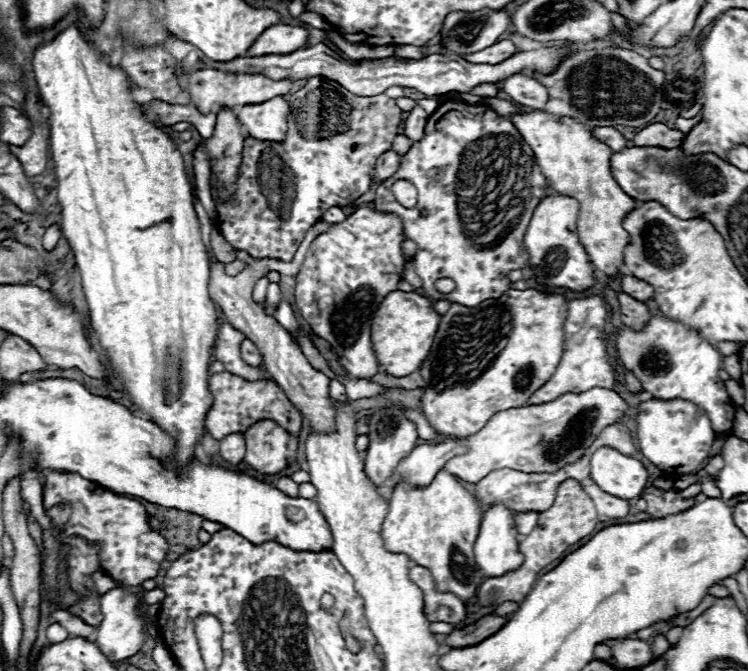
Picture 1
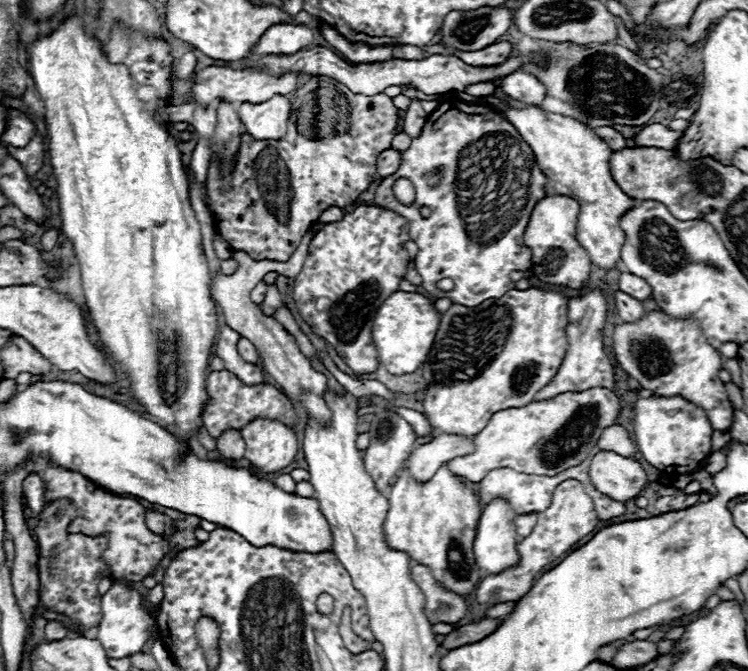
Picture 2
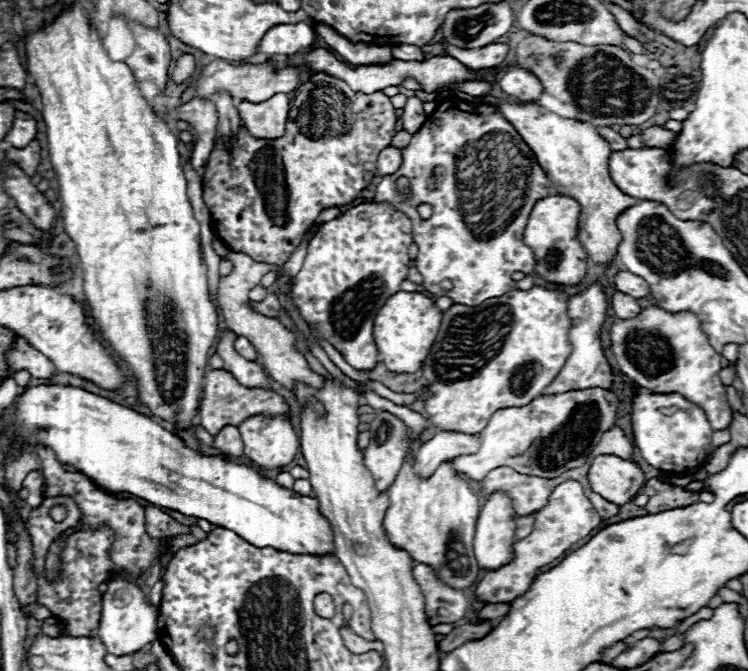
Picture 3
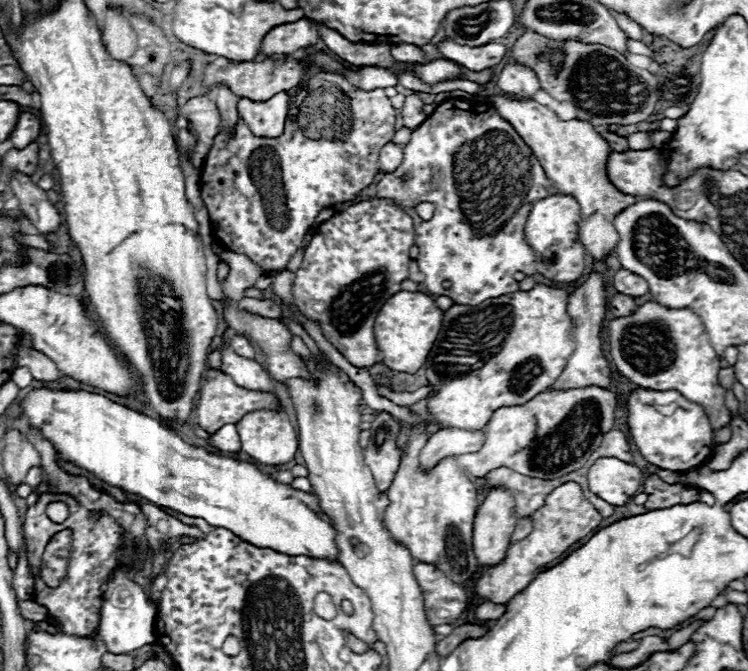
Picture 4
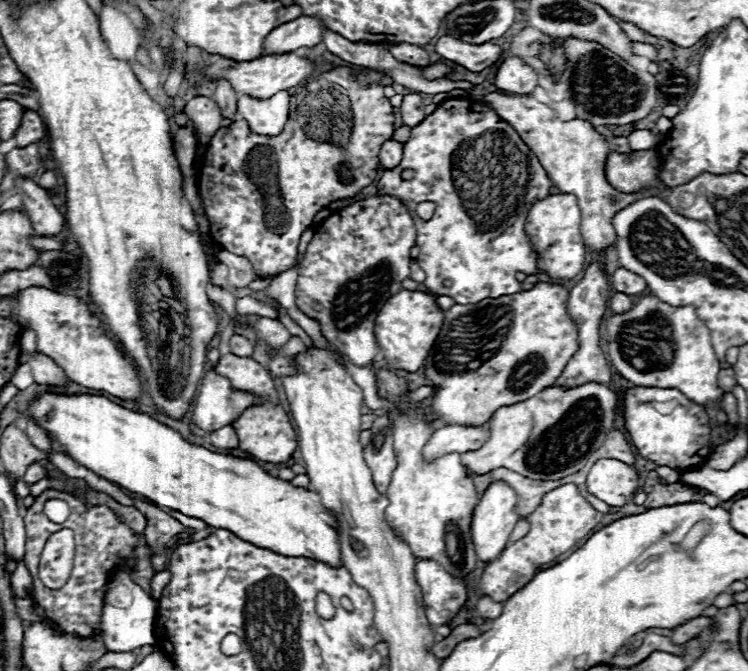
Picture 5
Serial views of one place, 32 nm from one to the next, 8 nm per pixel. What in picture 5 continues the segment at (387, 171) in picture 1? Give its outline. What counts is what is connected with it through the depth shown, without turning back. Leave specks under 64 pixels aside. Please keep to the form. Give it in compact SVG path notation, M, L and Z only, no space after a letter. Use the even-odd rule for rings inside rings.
M394 138L386 140L382 144L382 150L380 150L380 166L386 170L398 166L398 162L402 160L402 148L404 148L404 144L396 142Z

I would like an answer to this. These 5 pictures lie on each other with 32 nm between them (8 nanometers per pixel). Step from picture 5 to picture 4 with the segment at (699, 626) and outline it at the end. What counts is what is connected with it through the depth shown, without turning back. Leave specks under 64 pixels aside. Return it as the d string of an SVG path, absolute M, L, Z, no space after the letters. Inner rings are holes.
M696 620L696 622L692 622L692 624L684 626L684 628L678 628L678 630L668 638L670 646L672 646L672 648L680 648L682 644L686 644L686 642L690 640L690 636L692 636L704 622L706 622L706 620Z

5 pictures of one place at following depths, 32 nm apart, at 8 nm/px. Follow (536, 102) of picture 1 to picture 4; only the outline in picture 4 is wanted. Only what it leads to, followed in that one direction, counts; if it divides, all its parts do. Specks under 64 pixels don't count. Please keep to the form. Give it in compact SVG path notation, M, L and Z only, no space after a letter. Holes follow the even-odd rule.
M510 60L502 68L496 84L506 94L514 94L514 96L518 94L518 96L524 96L524 98L532 98L534 92L540 88L540 82L538 82L534 70L530 70L528 66L520 64L516 60Z

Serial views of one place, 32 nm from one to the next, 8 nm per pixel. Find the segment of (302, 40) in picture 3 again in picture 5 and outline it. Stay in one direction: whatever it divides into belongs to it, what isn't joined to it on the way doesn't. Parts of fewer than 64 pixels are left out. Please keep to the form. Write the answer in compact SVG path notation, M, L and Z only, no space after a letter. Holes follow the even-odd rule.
M302 14L294 22L286 22L286 26L270 32L270 38L266 38L266 54L284 54L302 46L316 46L322 42L324 30L326 26L320 18Z

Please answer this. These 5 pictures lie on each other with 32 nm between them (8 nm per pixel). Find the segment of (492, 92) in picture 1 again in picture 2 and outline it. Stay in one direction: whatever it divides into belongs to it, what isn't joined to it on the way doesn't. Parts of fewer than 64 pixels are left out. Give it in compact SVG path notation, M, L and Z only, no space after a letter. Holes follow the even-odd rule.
M478 82L478 84L466 86L466 94L470 94L470 96L490 96L492 92L494 92L492 82Z

